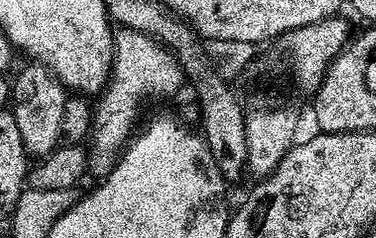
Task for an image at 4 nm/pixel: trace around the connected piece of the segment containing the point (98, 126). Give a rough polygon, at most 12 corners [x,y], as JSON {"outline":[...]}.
{"outline":[[117,29],[92,112],[88,174],[103,180],[143,98],[185,82],[172,51]]}

